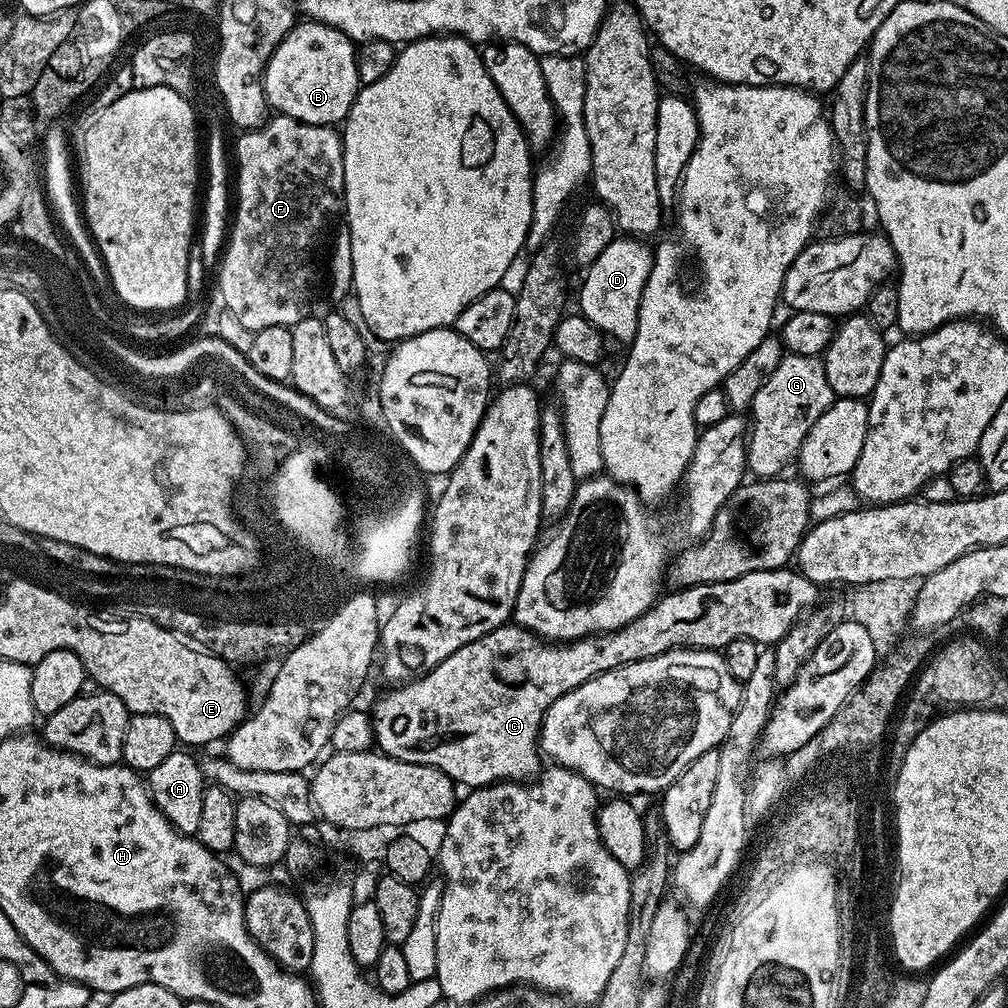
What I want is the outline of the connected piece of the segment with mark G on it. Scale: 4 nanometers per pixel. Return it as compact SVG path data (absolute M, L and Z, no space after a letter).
M785 354L760 385L750 409L750 427L746 437L746 468L756 478L776 478L788 463L797 459L810 426L832 405L834 393L826 378L820 356Z

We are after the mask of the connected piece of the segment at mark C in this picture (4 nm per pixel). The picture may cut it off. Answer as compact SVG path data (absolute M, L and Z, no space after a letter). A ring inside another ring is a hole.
M785 566L775 568L774 570L758 570L750 574L742 574L742 578L734 578L730 582L699 584L693 588L669 591L667 593L669 596L667 594L661 595L656 603L650 605L638 618L634 618L634 622L630 622L613 632L595 632L592 636L583 636L581 640L553 642L535 636L533 632L527 632L525 628L520 627L515 622L509 622L500 628L490 630L490 634L486 634L482 638L478 638L474 642L462 646L462 650L454 650L454 654L450 654L450 658L438 662L438 666L434 666L429 672L416 677L415 680L409 680L405 683L389 687L387 689L389 692L373 708L370 708L375 747L385 755L393 756L394 759L401 759L402 762L420 763L426 766L437 767L438 770L444 771L457 785L463 786L465 784L465 789L468 790L485 788L487 784L496 784L499 782L527 782L539 776L542 771L542 763L540 764L542 756L538 751L540 727L544 721L546 710L550 710L550 706L554 702L558 702L558 698L562 698L562 694L566 694L570 690L582 686L582 682L586 682L598 674L609 672L610 670L621 668L634 662L642 662L646 658L654 658L658 654L669 652L675 648L711 648L713 650L722 650L726 645L738 638L747 638L747 640L752 640L761 646L775 646L794 627L797 620L801 619L809 610L817 607L818 601L816 599L819 598L820 592L821 589L814 582L807 580L799 570L793 570L791 567Z

